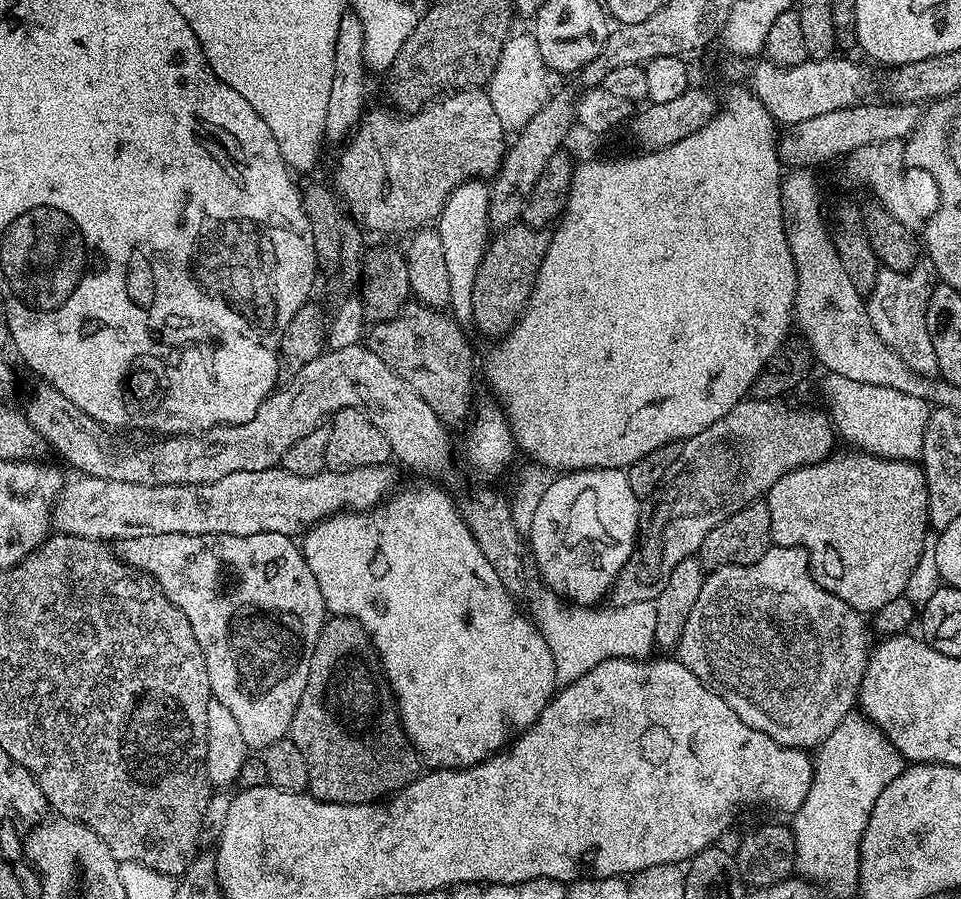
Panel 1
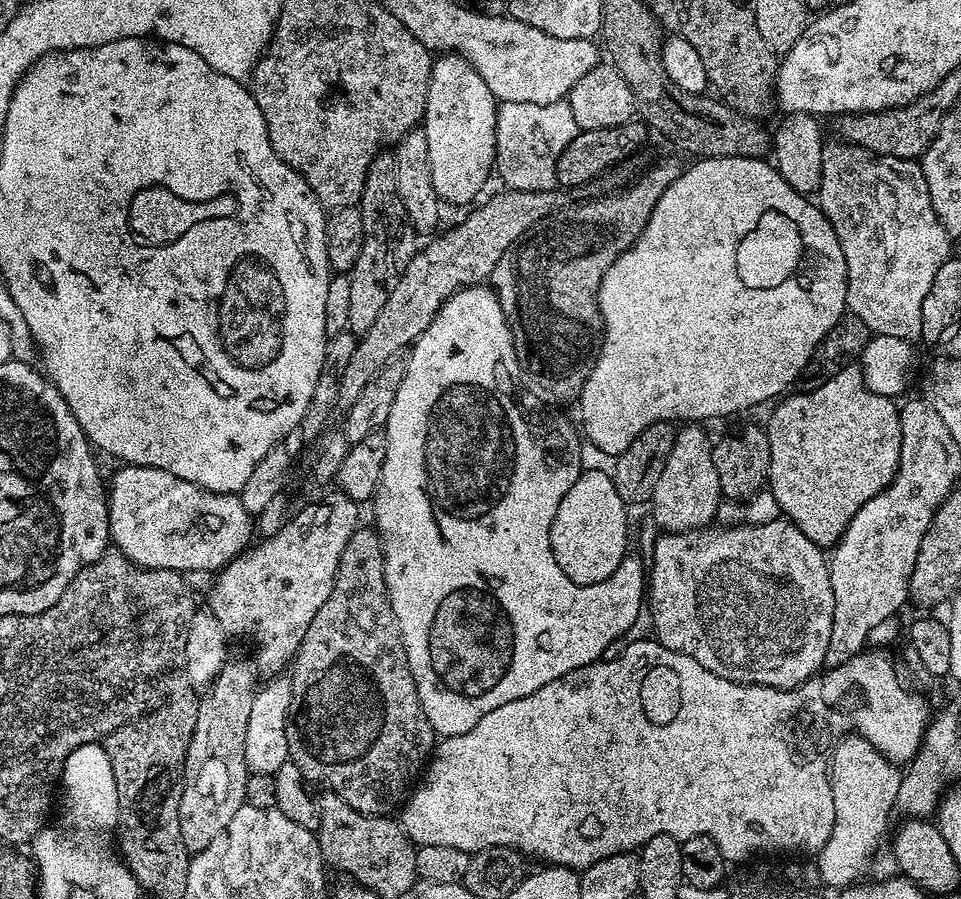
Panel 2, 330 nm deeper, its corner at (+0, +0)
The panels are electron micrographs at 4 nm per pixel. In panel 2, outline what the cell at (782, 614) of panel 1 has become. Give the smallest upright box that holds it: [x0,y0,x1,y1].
[646,518,834,688]

